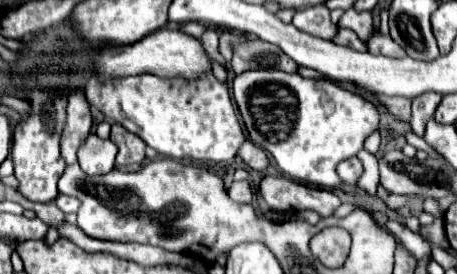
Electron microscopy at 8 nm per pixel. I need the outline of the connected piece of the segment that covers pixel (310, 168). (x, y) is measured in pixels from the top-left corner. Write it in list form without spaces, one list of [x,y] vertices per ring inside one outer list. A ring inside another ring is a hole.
[[[249,70],[235,76],[233,96],[249,138],[257,146],[267,148],[289,178],[321,188],[339,188],[343,184],[335,166],[355,156],[363,148],[365,138],[377,130],[379,124],[379,112],[371,102],[327,78],[303,78],[281,70]],[[325,124],[327,130],[321,130]]]

